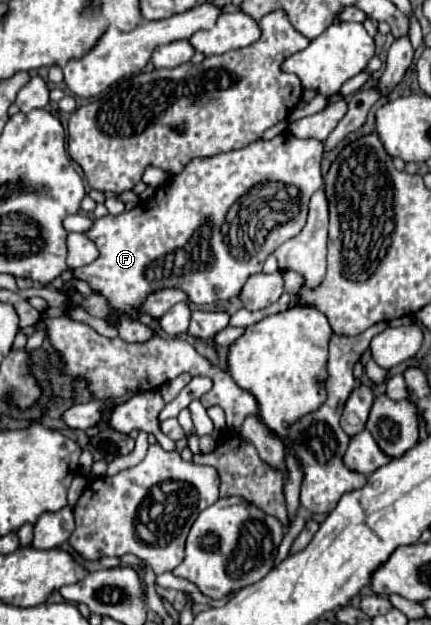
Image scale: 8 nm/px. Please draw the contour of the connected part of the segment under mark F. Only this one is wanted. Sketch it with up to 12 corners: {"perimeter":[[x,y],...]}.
{"perimeter":[[320,141],[194,159],[94,219],[74,269],[146,325],[150,293],[236,297],[304,229]]}

